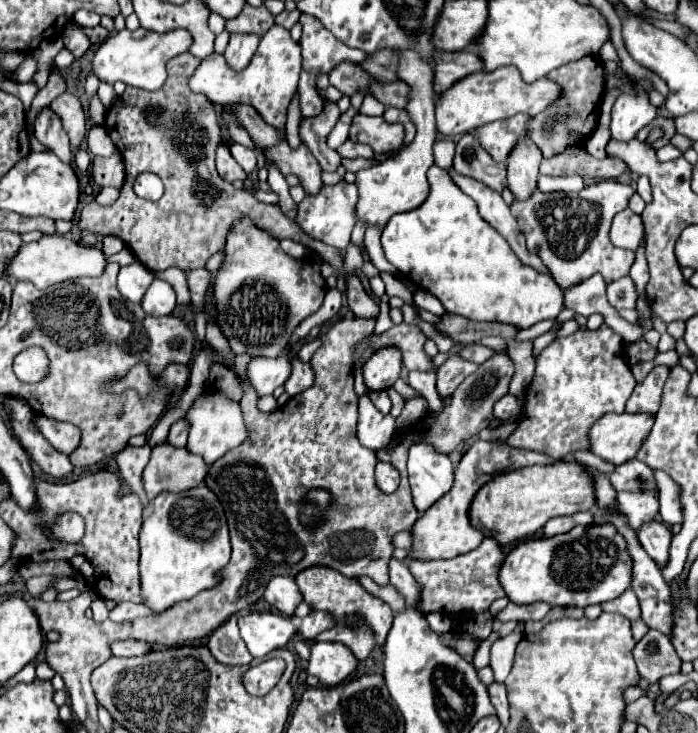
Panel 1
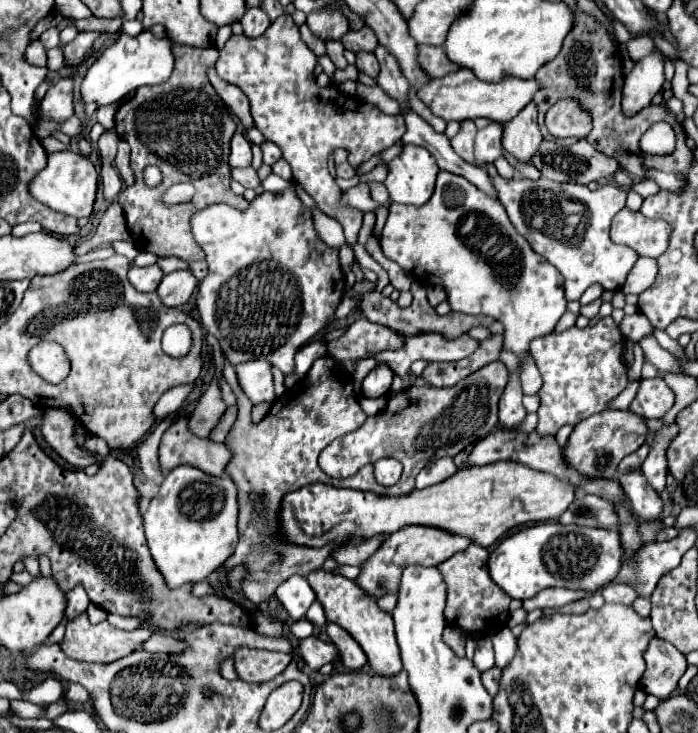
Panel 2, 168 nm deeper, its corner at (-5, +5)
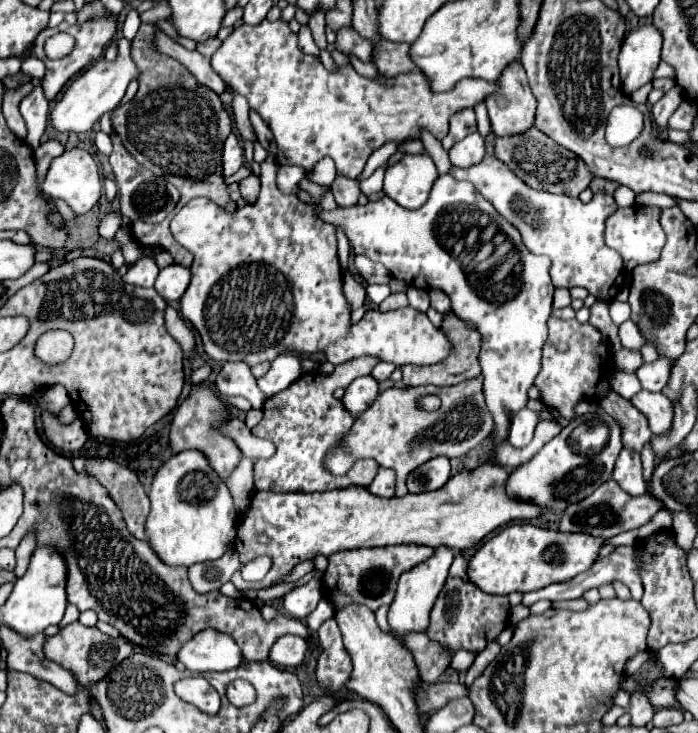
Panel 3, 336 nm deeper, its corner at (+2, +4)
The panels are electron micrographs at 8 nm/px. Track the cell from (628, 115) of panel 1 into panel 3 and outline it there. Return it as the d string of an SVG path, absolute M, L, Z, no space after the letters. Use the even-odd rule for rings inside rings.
M643 24L625 38L619 52L619 70L625 92L631 94L653 80L653 72L659 64L661 42L661 32L653 24Z

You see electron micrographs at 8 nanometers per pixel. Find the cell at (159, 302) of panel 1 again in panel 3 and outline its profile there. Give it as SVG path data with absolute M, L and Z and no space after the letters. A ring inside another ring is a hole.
M173 262L173 264L169 264L167 268L163 268L159 272L157 282L155 282L155 290L167 302L177 302L185 294L185 290L187 290L189 278L191 278L189 268Z

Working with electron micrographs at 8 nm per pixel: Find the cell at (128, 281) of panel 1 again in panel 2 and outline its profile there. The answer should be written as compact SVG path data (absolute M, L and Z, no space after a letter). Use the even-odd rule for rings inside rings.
M150 265L150 267L132 267L128 271L128 279L132 283L134 289L138 291L156 291L158 283L162 281L162 271L158 265Z

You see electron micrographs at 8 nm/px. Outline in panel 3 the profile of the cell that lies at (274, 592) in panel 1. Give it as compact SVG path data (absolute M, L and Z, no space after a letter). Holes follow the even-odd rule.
M311 578L307 584L303 584L299 588L293 588L291 592L285 594L283 608L287 610L289 616L293 616L297 620L305 620L317 608L317 602L321 598L323 598L321 580Z

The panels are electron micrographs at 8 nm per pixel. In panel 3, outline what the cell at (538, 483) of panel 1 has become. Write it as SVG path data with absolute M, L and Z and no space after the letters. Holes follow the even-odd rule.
M481 464L473 472L453 476L437 492L407 494L403 498L379 498L361 486L331 492L255 492L249 510L239 522L233 548L237 550L241 564L247 564L261 554L269 554L273 558L273 568L261 582L245 582L239 570L233 574L231 582L241 590L267 588L285 578L291 568L303 560L311 560L317 554L331 556L333 552L349 548L389 544L423 544L433 548L445 544L453 550L473 548L499 526L513 520L531 520L541 514L541 508L535 504L507 496L507 476L509 472L503 466Z

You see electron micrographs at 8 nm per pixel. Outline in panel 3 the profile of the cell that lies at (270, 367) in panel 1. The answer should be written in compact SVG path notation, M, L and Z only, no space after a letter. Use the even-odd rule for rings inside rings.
M245 362L223 364L221 372L217 374L215 386L223 398L243 396L253 404L253 408L261 408L265 402L265 394L259 390L255 376L251 374L251 370Z

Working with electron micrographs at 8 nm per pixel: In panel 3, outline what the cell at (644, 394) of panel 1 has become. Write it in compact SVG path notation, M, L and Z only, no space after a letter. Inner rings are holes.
M641 390L631 402L647 416L649 428L653 436L667 436L673 424L673 406L671 400L665 398L661 392L647 392Z

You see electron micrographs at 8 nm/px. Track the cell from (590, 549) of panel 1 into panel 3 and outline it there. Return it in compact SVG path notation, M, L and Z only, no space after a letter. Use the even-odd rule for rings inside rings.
M515 524L491 536L469 560L469 580L487 594L533 592L553 582L567 582L573 576L589 570L597 560L603 540L589 534L567 534L543 530L531 524Z

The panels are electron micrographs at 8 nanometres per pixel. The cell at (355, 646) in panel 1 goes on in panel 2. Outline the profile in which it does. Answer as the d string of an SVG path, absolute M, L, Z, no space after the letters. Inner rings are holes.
M328 623L326 633L330 641L336 643L336 647L340 649L340 659L348 669L360 669L368 661L362 647L354 641L354 637L348 631L338 627L336 623Z

